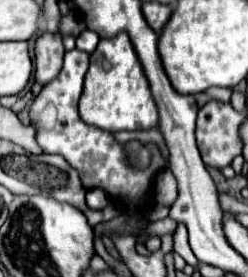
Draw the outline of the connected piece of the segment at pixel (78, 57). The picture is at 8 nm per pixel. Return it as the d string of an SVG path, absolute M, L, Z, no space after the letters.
M66 51L64 67L58 79L42 87L40 95L32 101L30 119L38 131L38 145L44 149L44 153L62 155L80 173L82 185L86 189L100 187L108 195L118 199L122 191L142 191L142 187L146 187L146 175L142 175L142 171L130 171L130 167L126 167L126 159L122 159L122 145L114 141L112 133L92 127L80 119L78 99L82 95L88 65L90 55L86 51Z

